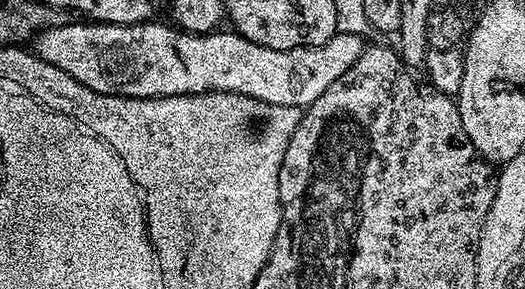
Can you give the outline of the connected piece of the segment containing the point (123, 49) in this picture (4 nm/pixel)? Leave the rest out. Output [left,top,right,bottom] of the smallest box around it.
[35,21,365,109]

